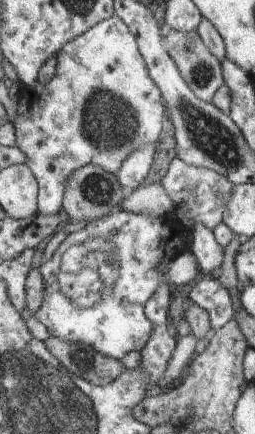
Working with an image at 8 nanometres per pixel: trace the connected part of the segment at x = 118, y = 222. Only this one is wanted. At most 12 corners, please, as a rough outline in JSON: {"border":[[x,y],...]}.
{"border":[[119,210],[39,265],[34,318],[122,359],[186,240]]}

